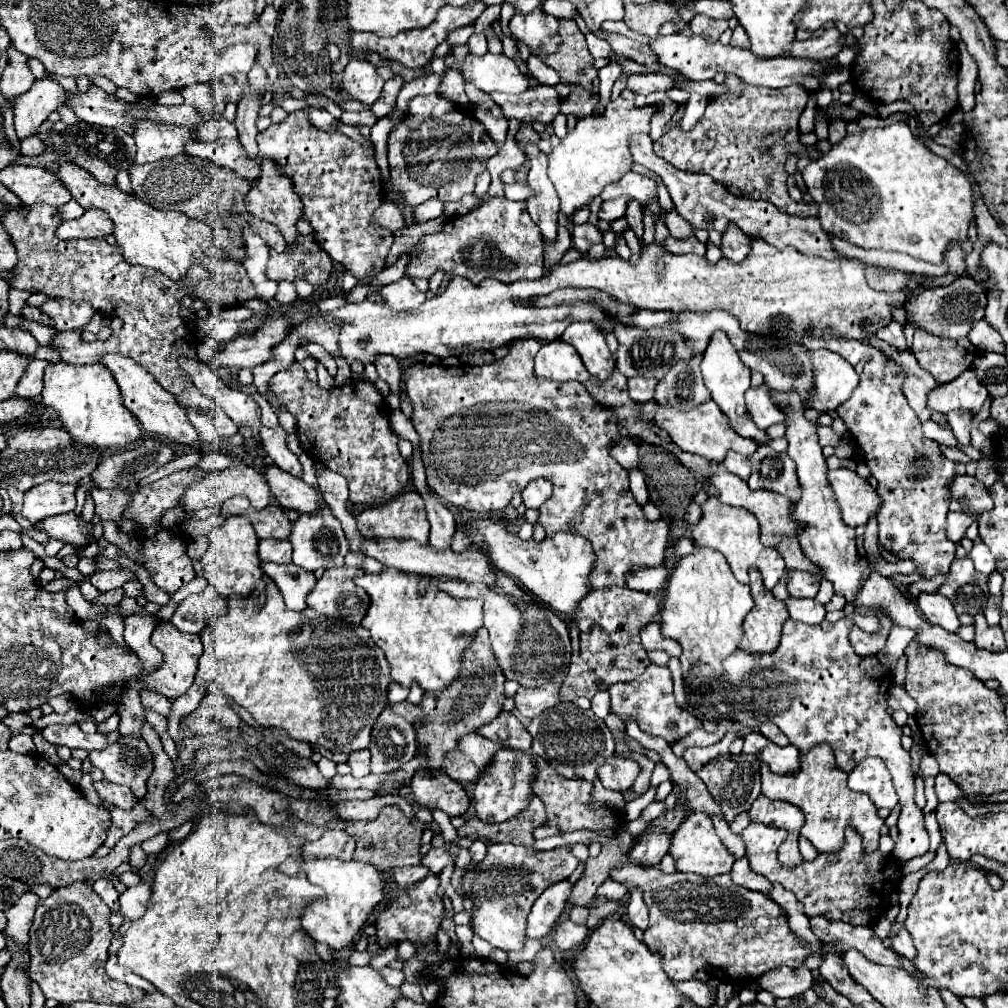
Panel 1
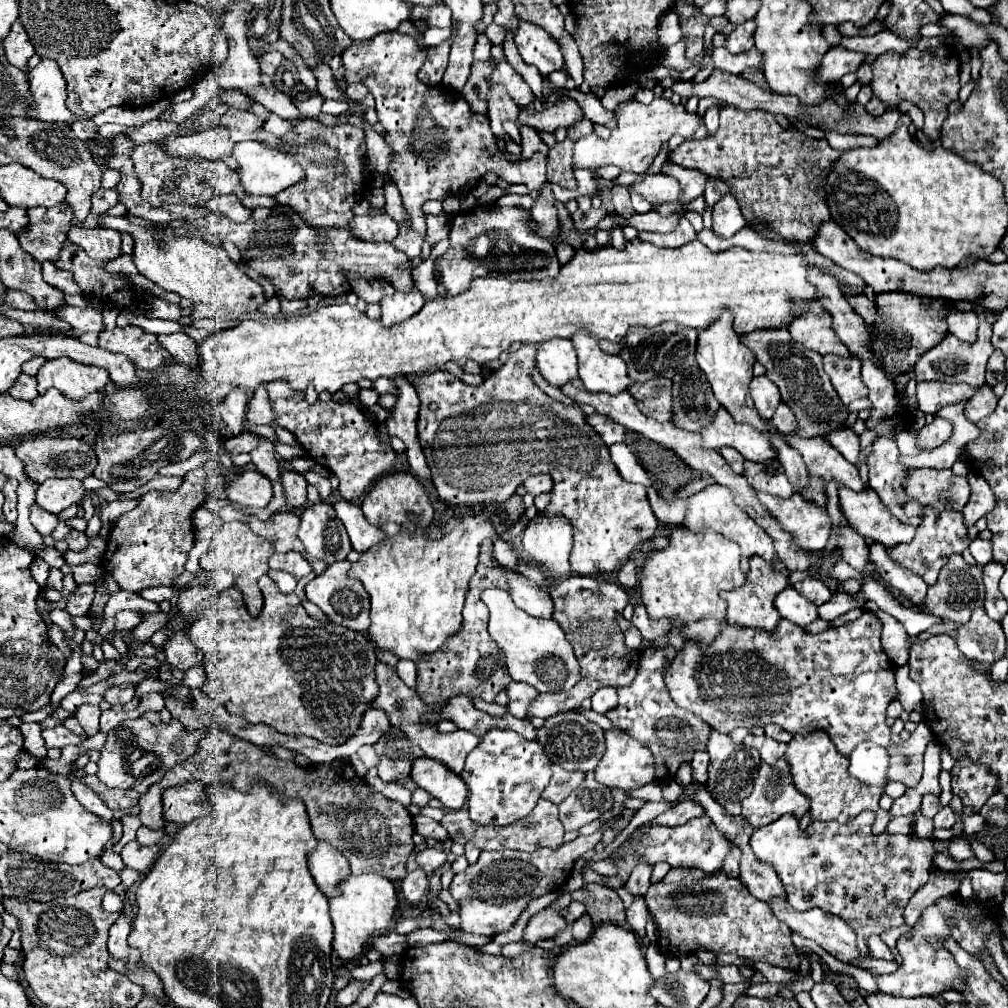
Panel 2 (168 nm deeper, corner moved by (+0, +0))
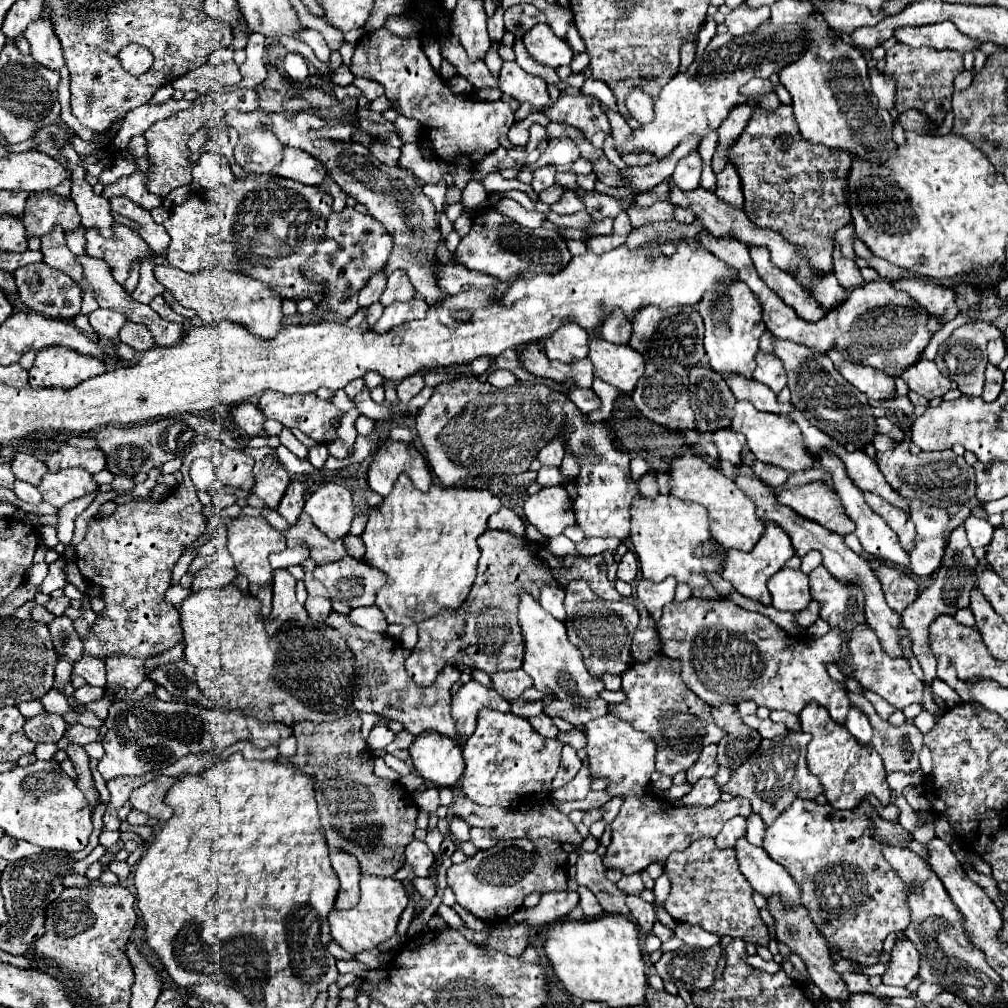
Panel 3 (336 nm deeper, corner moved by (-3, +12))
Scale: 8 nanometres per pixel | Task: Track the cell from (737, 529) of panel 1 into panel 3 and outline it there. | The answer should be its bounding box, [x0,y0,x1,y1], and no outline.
[669,451,765,551]

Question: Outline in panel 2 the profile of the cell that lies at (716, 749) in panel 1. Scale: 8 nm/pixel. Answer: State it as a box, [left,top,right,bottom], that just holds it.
[690,751,708,785]

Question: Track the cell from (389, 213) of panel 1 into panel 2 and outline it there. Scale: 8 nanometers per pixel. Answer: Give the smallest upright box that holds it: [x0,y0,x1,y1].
[350,215,398,243]

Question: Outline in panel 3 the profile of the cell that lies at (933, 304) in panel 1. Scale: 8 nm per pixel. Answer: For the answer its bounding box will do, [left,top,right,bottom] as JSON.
[691,231,933,377]

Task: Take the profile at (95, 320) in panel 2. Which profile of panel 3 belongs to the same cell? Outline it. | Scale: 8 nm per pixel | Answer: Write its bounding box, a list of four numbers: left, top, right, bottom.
[87,309,127,339]

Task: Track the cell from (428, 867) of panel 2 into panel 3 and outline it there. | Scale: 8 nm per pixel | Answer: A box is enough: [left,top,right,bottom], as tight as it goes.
[405,841,435,877]

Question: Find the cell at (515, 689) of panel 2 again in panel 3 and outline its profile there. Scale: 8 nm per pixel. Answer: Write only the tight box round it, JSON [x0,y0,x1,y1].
[491,669,533,701]

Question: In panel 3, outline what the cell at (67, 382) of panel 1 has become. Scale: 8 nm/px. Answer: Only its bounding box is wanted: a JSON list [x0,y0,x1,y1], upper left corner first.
[29,347,107,387]

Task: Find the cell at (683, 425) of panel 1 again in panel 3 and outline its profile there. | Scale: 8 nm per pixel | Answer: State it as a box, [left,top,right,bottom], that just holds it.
[729,401,813,471]

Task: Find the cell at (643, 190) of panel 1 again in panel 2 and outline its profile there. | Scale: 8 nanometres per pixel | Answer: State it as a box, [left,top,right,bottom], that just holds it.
[632,175,682,203]

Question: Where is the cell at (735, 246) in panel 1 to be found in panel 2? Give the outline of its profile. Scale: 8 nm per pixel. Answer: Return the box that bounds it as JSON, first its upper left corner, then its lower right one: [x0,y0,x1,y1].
[712,193,746,237]

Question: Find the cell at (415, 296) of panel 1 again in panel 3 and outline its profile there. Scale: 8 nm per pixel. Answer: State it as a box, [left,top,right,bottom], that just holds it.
[373,295,429,333]

